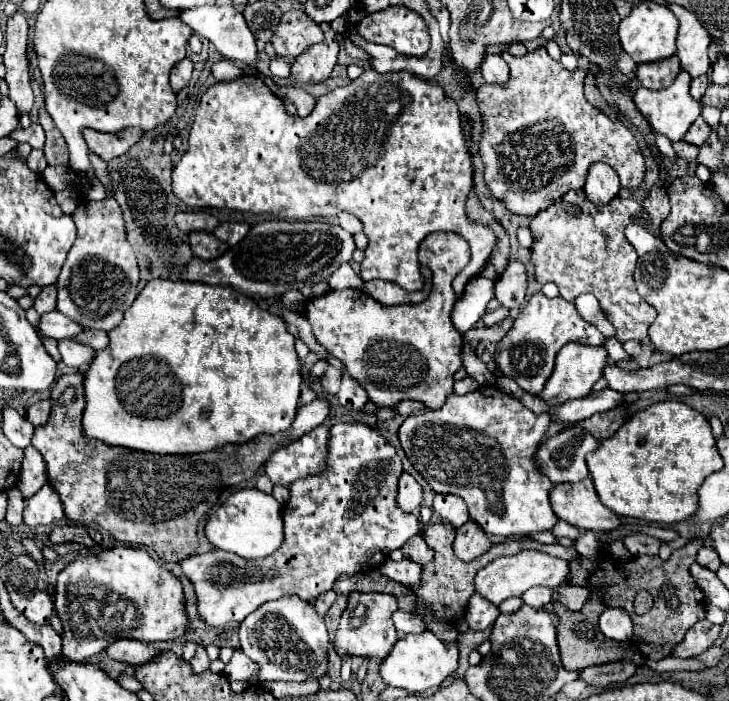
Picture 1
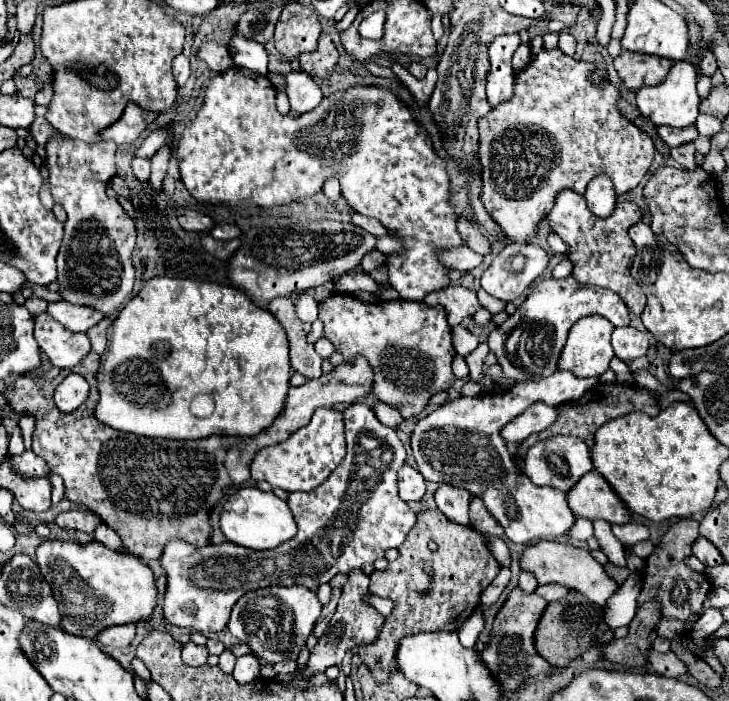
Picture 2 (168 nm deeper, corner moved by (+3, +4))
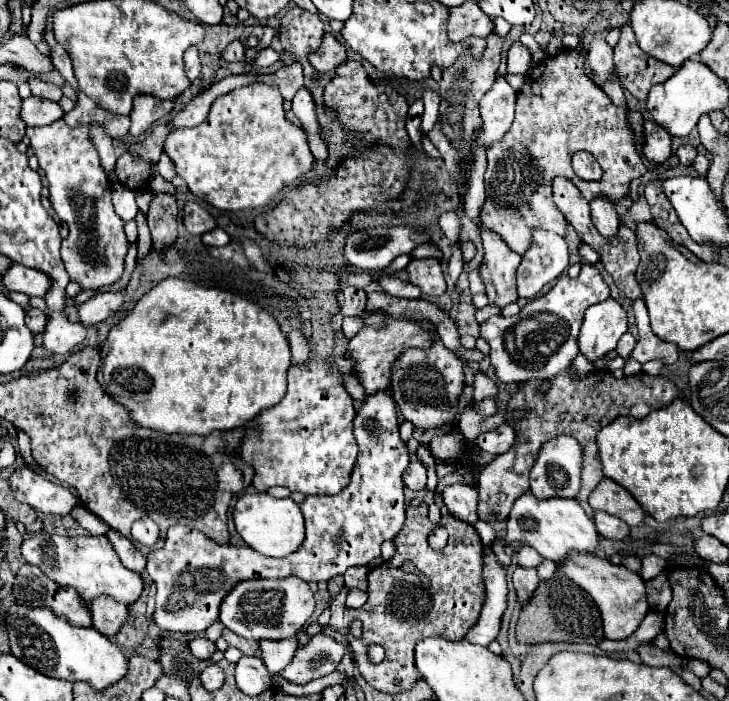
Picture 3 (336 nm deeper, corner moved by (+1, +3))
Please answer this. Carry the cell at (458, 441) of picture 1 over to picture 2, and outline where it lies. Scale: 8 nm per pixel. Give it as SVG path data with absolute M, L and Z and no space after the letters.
M558 370L552 374L552 378L514 384L504 396L462 396L446 402L422 418L412 432L412 450L420 474L430 482L462 486L472 496L480 496L492 516L504 526L506 536L512 542L532 544L538 540L566 536L576 522L566 494L556 488L536 486L522 472L516 472L514 456L506 450L506 442L500 438L500 430L504 424L532 406L532 402L546 402L548 406L570 402L580 398L596 382L598 378L576 378L576 374L570 370Z

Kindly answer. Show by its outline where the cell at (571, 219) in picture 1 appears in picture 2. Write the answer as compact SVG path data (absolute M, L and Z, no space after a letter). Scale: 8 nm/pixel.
M564 188L554 200L554 208L546 216L552 230L562 236L570 244L570 254L568 258L574 262L574 272L572 276L582 282L582 284L592 284L592 286L602 286L612 292L616 292L628 306L630 312L636 316L642 314L646 306L646 296L640 290L640 286L634 282L630 276L630 264L636 254L634 242L628 236L628 228L636 224L638 220L644 218L644 212L634 204L634 202L622 202L616 206L614 214L610 218L596 218L588 206L582 194Z

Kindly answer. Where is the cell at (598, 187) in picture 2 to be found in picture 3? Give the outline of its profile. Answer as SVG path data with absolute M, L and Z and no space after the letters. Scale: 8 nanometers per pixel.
M594 197L590 201L592 207L592 221L596 225L596 229L604 235L604 237L612 237L618 231L618 213L614 209L614 203L608 197Z

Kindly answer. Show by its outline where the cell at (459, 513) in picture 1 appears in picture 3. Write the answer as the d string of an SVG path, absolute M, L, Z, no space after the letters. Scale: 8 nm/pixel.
M464 483L448 485L448 487L444 487L442 497L444 497L444 503L446 503L448 511L456 519L460 519L464 523L470 523L470 525L476 523L476 519L478 519L478 515L476 515L478 493L476 493L474 487L464 485Z

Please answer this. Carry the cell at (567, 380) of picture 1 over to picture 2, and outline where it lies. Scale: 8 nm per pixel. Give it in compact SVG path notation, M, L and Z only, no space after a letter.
M582 318L568 334L558 368L570 370L580 378L604 374L614 358L614 350L610 346L612 330L614 326L606 318Z

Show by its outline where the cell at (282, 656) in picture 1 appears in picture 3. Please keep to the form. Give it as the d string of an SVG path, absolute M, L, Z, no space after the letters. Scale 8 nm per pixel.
M298 577L286 579L256 579L248 583L238 583L234 591L222 601L220 623L232 633L244 639L294 639L302 625L308 623L316 609L316 599L310 585Z

